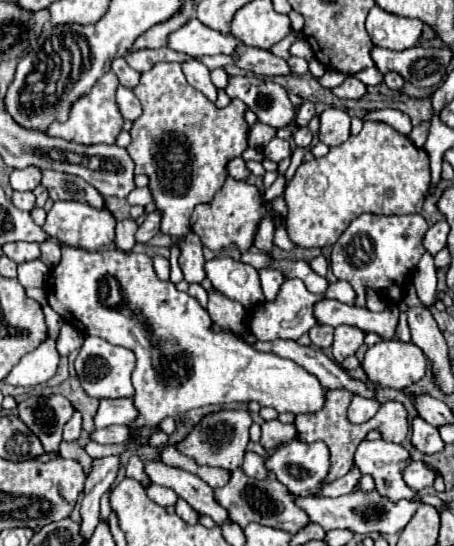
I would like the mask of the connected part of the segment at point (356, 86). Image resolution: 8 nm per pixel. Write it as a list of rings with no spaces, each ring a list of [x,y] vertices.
[[[348,78],[342,86],[338,86],[338,88],[334,88],[332,90],[338,98],[346,98],[346,100],[358,100],[358,98],[362,98],[368,90],[366,90],[366,84],[362,84],[360,80],[356,80],[356,78]]]

